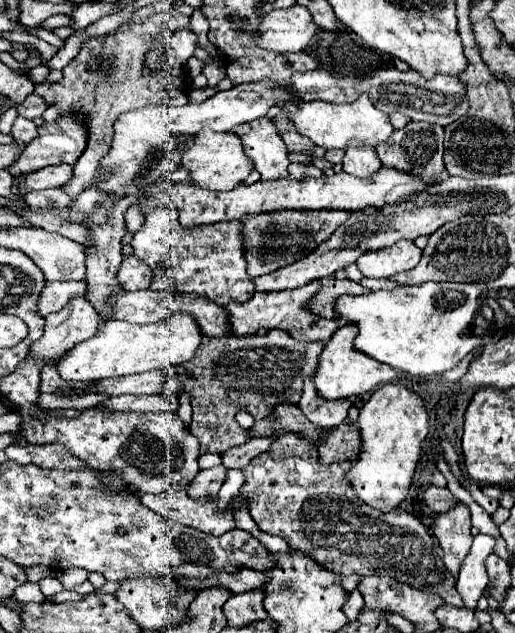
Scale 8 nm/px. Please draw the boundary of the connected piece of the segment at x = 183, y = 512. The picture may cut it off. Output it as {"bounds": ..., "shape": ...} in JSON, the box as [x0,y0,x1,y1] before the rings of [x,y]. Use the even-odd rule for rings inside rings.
{"bounds":[141,488,236,534],"shape":[[[186,488],[160,492],[160,494],[146,494],[141,496],[143,506],[158,512],[166,520],[174,520],[186,526],[194,526],[198,530],[210,534],[224,534],[236,526],[234,510],[228,508],[224,512],[216,510],[216,502],[200,502],[192,500],[186,494]]]}

